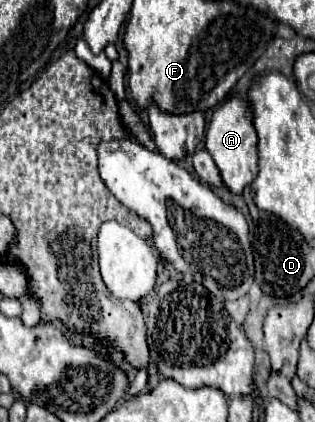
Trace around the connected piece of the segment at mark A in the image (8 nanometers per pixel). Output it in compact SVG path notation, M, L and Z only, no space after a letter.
M235 96L215 110L207 128L205 148L213 156L225 188L231 194L243 194L243 188L249 186L257 176L257 134L253 132L253 124L249 120L249 106L245 104L243 96Z

